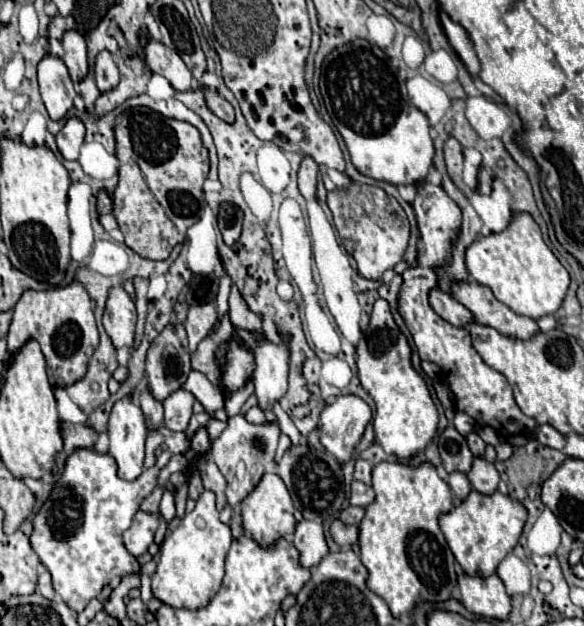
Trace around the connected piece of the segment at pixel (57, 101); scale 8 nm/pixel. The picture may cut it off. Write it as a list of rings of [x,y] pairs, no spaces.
[[[45,55],[37,65],[37,77],[39,77],[39,91],[49,111],[49,117],[53,121],[63,119],[65,113],[73,107],[73,99],[77,95],[71,77],[65,69],[65,63],[59,57]]]

